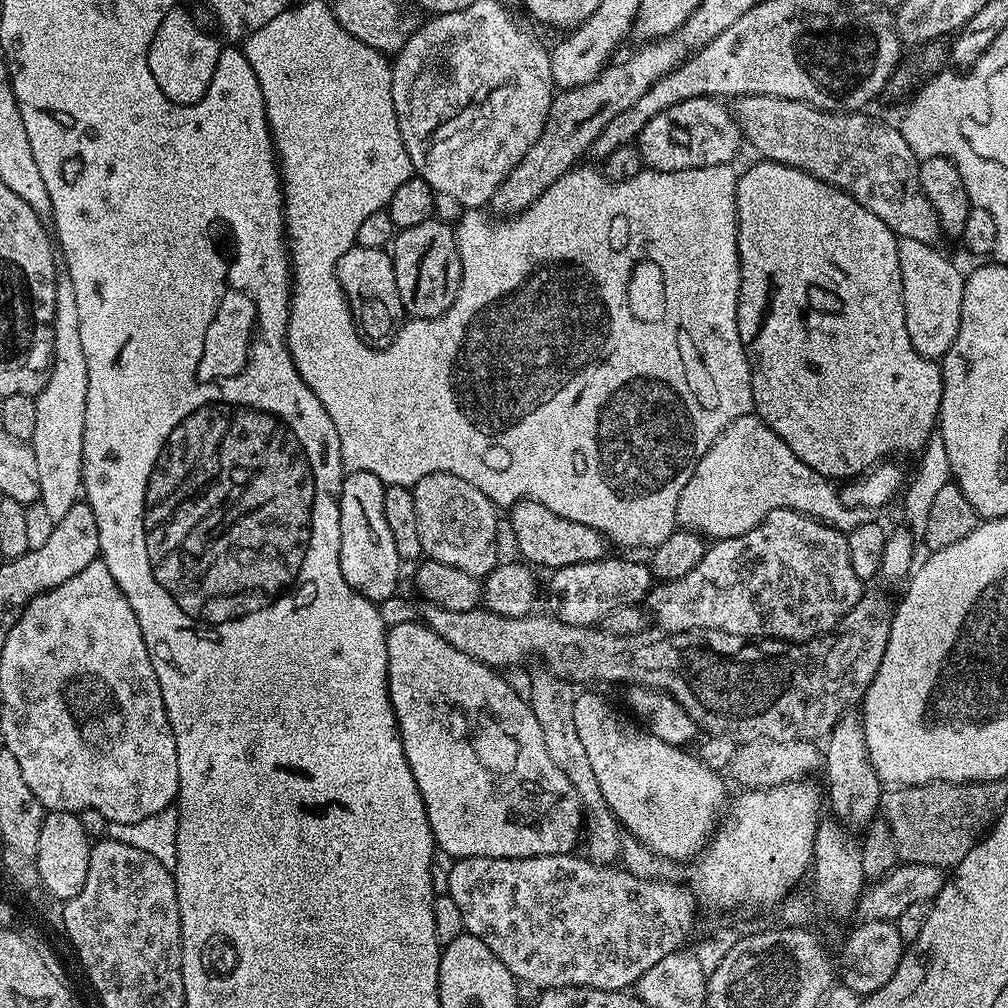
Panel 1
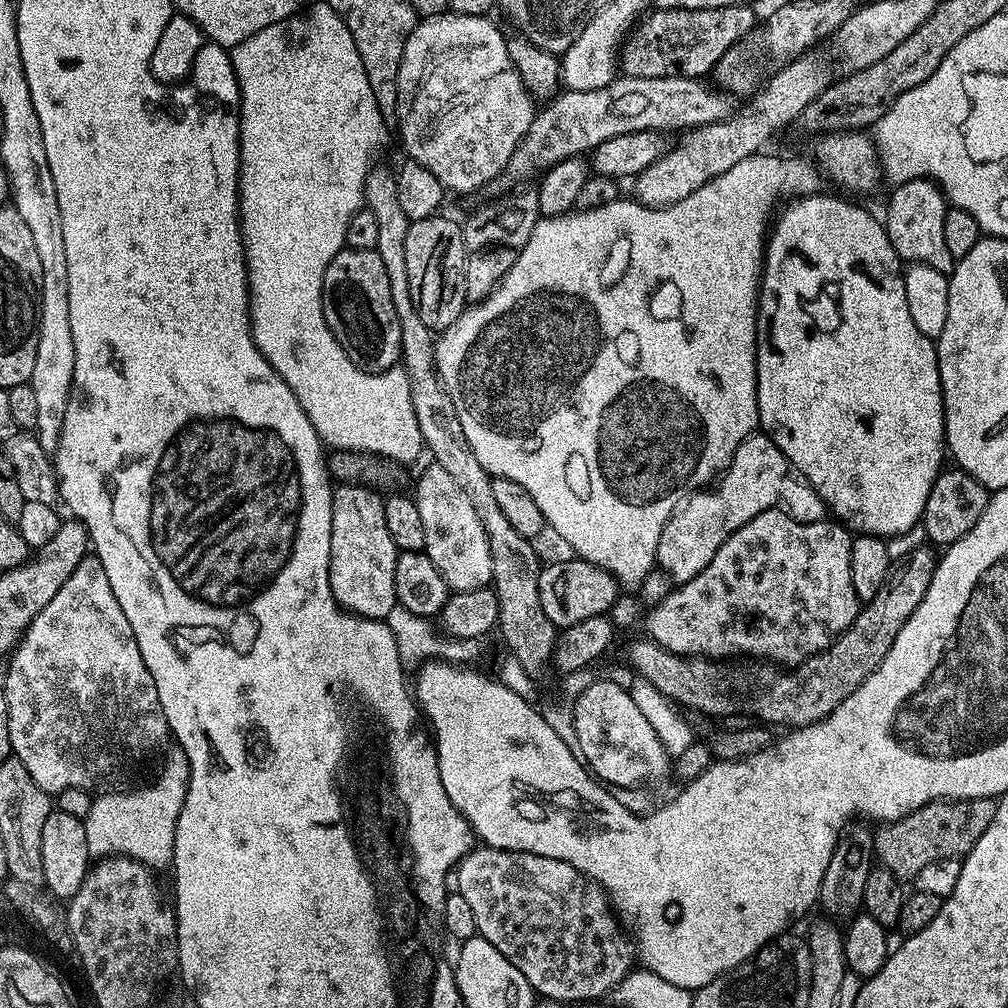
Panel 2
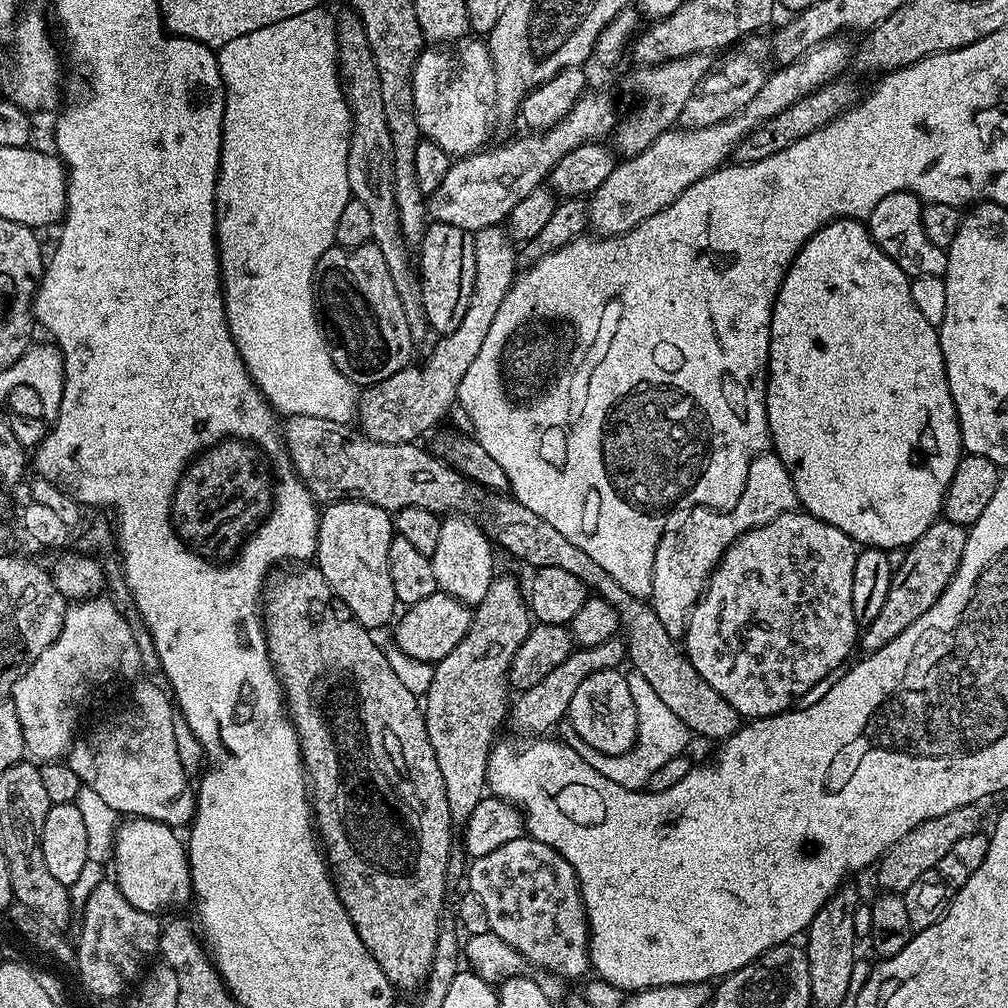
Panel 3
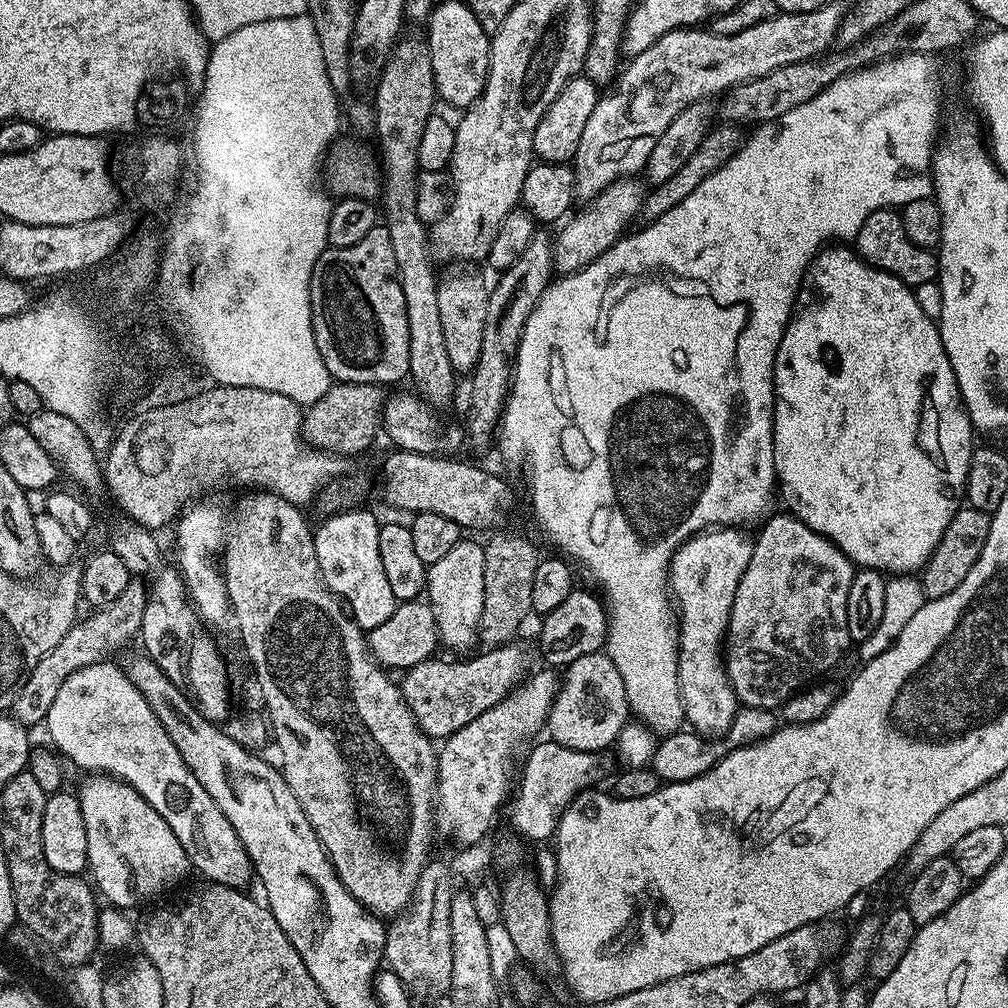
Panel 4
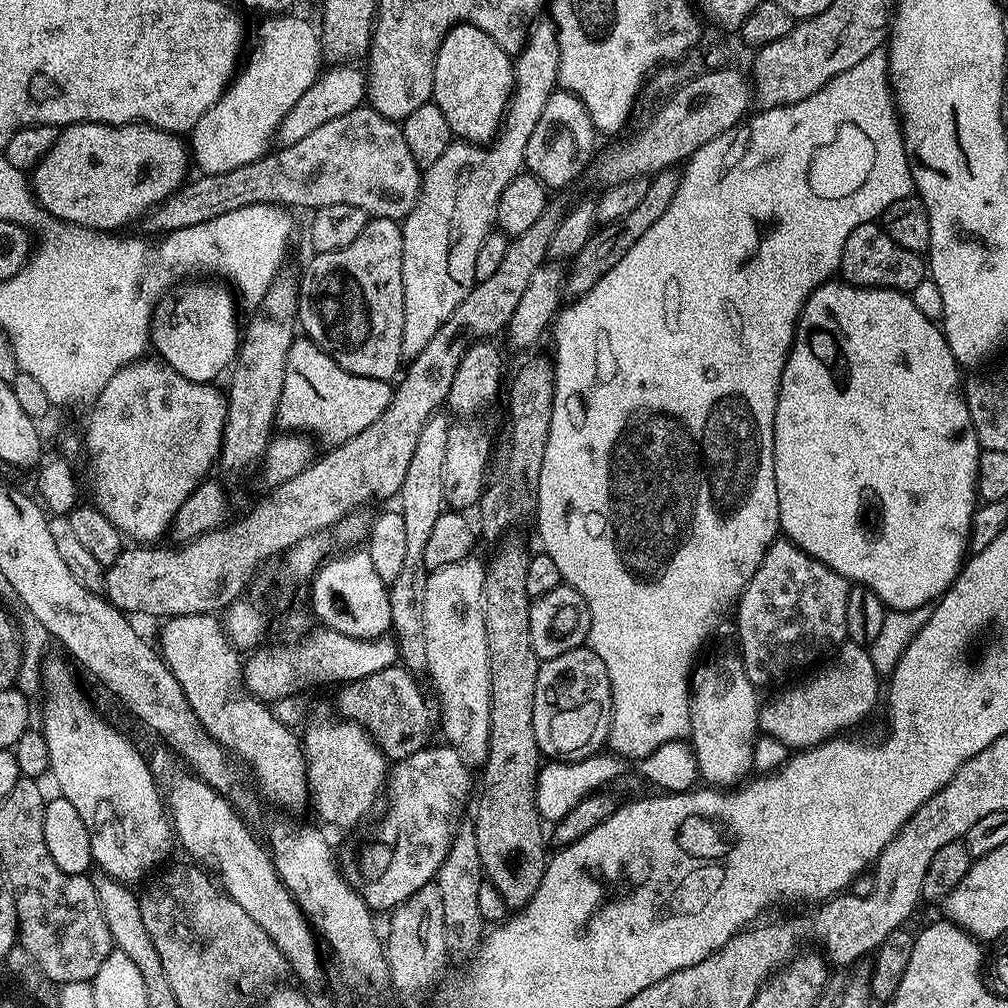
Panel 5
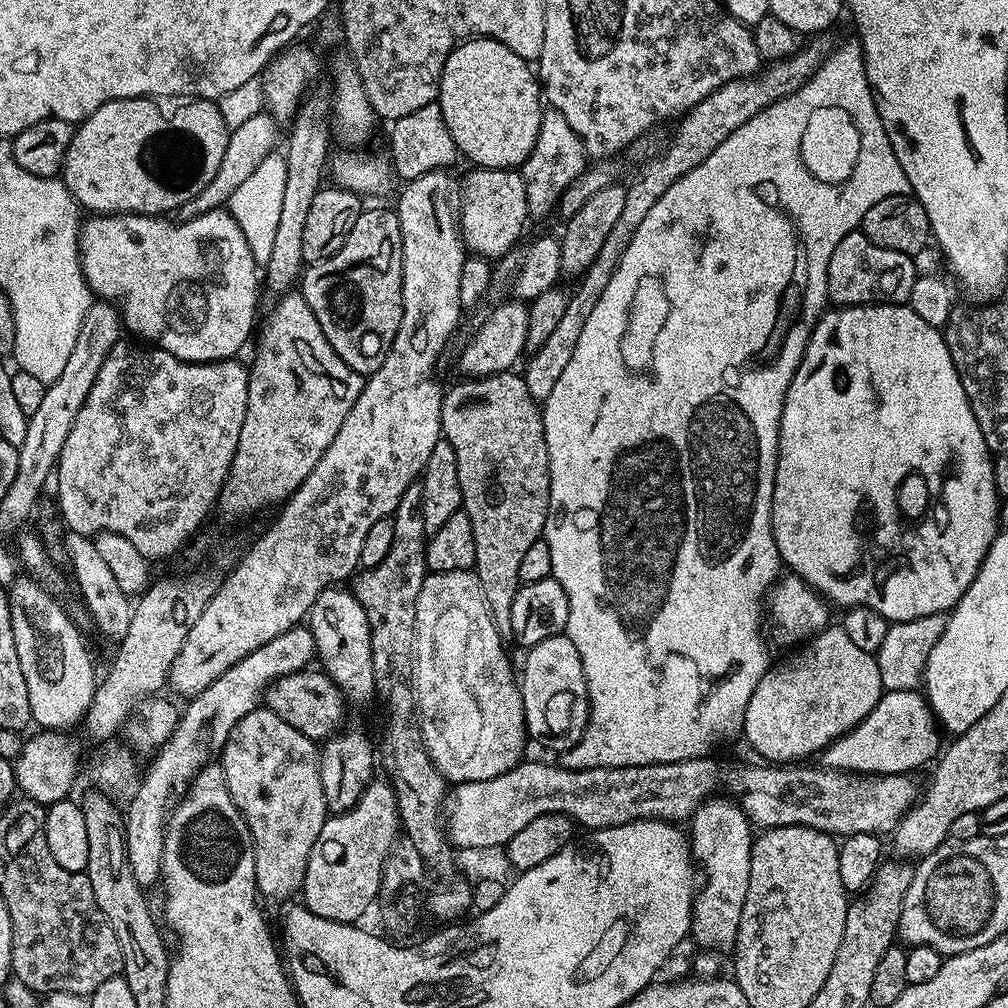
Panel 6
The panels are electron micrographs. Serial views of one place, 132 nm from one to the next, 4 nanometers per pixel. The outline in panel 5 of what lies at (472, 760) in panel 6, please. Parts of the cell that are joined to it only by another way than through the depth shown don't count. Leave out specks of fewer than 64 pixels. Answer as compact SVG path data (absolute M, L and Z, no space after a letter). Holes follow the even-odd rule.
M475 555L465 558L462 562L450 562L450 566L433 568L426 578L426 606L424 607L424 637L426 638L426 676L432 679L436 687L435 699L438 701L438 728L444 731L444 736L449 745L455 748L469 765L483 765L488 756L488 739L490 738L490 662L488 661L488 647L486 646L486 626L484 625L484 574L485 561L476 560Z

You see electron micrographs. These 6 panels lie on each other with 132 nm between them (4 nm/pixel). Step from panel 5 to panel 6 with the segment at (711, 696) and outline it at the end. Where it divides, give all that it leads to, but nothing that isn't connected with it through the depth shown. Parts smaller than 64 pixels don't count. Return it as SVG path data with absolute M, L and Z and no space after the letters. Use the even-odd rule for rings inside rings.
M709 798L701 804L700 809L690 818L690 843L692 859L702 873L702 883L692 904L691 939L696 939L697 949L715 952L717 954L731 953L738 938L738 922L742 922L742 906L746 906L746 894L750 890L750 854L754 839L753 825L749 824L748 816L741 810L735 799Z

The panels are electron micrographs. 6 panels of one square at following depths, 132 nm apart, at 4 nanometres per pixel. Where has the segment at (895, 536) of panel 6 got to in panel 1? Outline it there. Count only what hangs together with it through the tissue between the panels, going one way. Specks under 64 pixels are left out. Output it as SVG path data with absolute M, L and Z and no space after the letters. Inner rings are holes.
M757 159L757 164L739 173L736 181L736 237L740 259L740 289L738 290L738 334L742 338L748 365L752 367L752 402L755 415L778 434L818 474L833 482L844 482L857 477L895 452L920 454L927 446L933 429L937 427L942 398L940 364L914 350L910 334L906 334L906 314L902 294L902 274L898 262L898 237L882 222L858 206L850 194L814 178L797 168L776 164L773 160Z

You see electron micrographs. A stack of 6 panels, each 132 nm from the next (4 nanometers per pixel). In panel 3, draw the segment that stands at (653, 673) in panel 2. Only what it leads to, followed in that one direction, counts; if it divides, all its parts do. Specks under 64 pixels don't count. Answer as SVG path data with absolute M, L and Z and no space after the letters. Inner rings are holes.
M938 518L912 544L909 544L906 558L903 559L902 566L892 573L890 590L886 594L886 603L882 606L882 611L878 613L878 618L870 622L859 637L859 647L865 653L877 652L882 646L889 644L906 626L918 622L934 602L946 590L946 586L954 578L958 566L962 562L962 554L966 550L968 541L968 528L963 524L955 524L949 520Z

